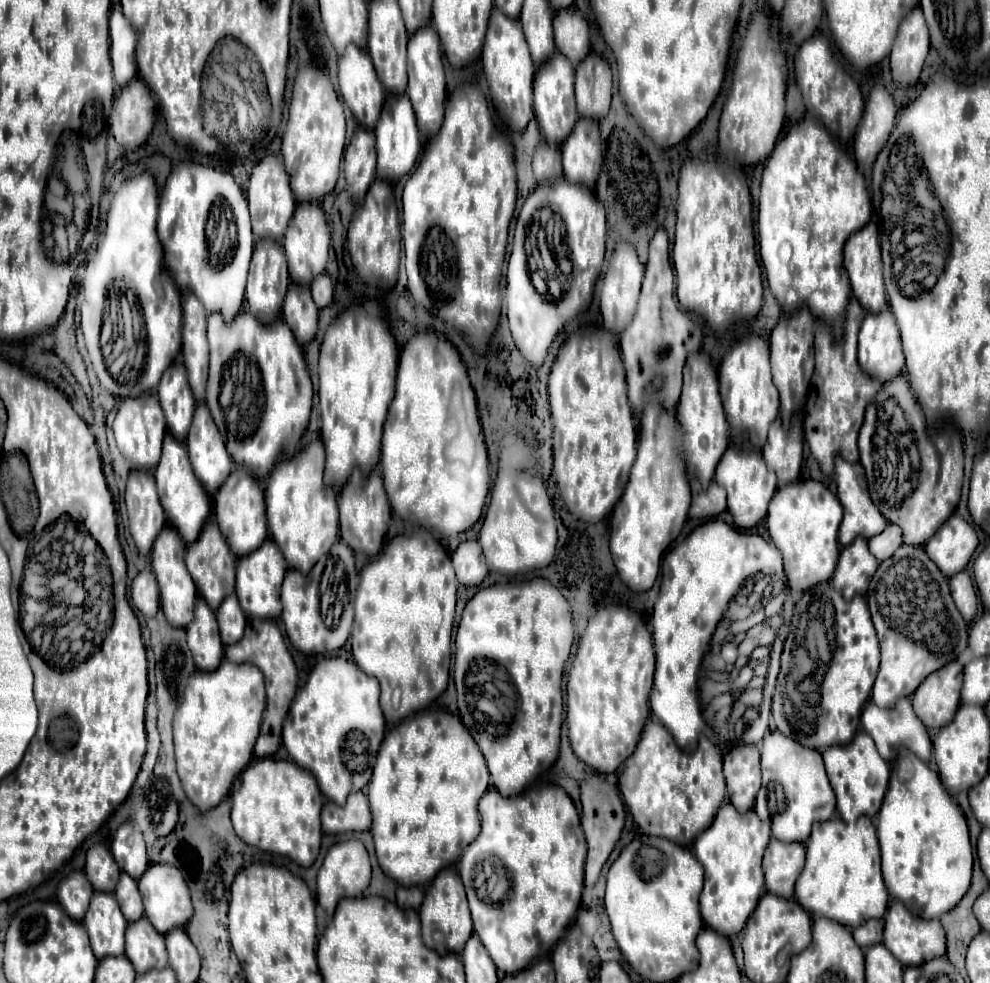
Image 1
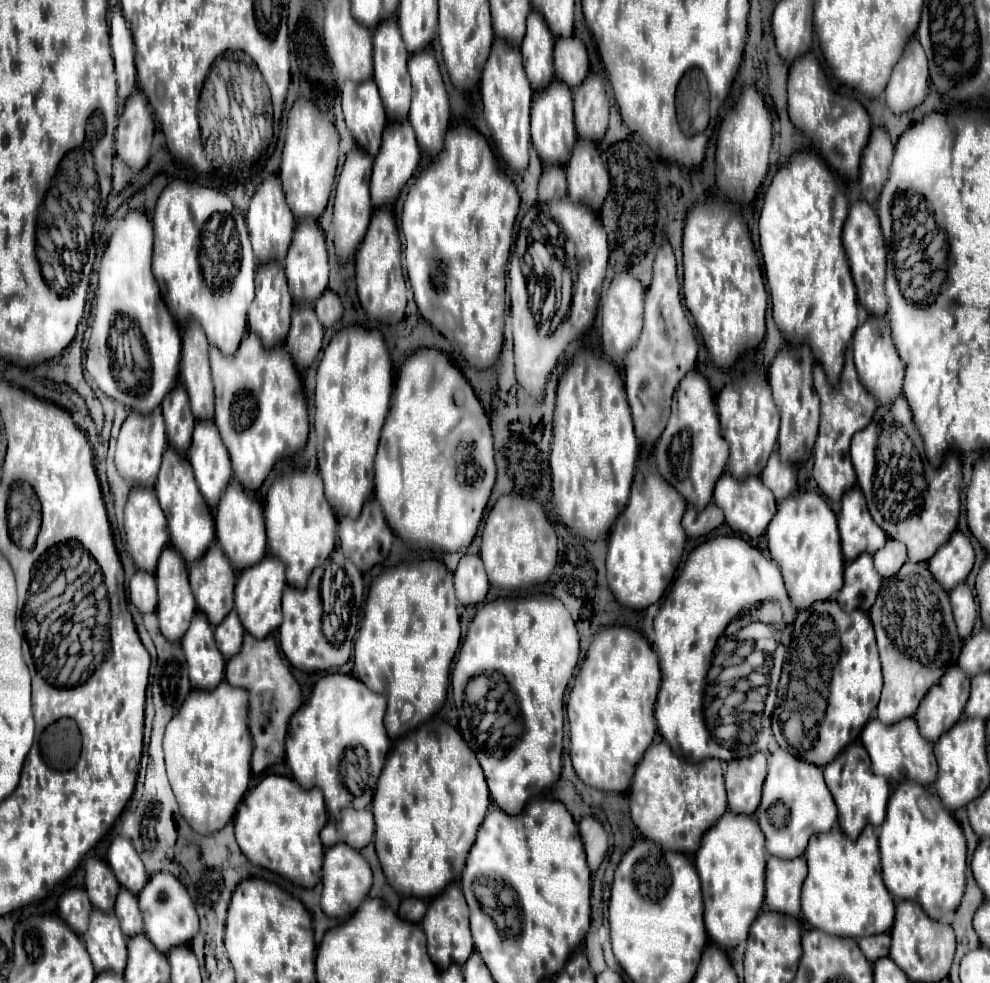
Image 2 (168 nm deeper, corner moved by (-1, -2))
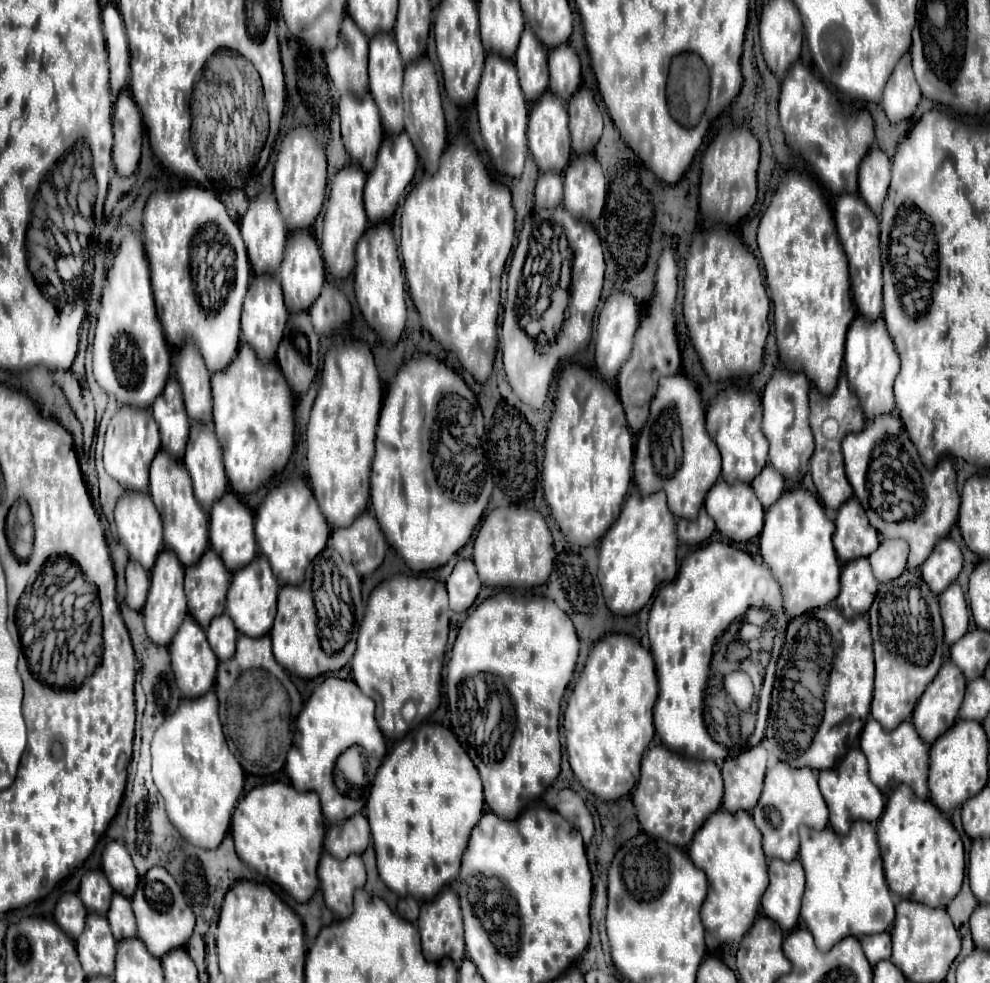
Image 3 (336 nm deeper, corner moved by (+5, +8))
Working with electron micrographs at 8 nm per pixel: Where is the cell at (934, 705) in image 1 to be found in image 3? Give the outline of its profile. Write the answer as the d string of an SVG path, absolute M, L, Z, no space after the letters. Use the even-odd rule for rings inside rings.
M946 661L938 671L938 677L934 677L934 681L930 683L930 689L926 689L926 693L922 695L922 701L918 701L912 713L912 723L918 735L922 737L922 741L932 745L942 733L946 733L956 723L956 715L962 705L964 691L966 691L966 679L962 677L962 671L952 661Z

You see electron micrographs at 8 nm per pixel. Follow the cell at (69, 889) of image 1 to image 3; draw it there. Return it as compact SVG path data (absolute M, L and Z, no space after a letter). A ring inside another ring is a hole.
M66 893L54 909L54 919L58 923L58 927L70 937L70 939L78 939L82 929L84 929L84 921L86 921L86 907L82 905L80 897L76 893Z

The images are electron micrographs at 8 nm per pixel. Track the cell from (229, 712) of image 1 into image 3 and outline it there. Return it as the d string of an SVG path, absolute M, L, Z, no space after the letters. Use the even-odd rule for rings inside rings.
M210 691L206 697L198 697L198 701L182 699L178 709L158 727L152 739L152 779L158 787L160 795L166 803L166 815L170 823L178 829L178 833L192 845L200 849L216 849L230 829L230 817L238 797L244 789L244 769L238 759L230 753L222 723L218 719L218 699L216 693Z

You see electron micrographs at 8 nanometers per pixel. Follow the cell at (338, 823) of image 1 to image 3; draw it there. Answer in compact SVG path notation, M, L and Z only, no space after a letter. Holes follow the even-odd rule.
M356 813L342 825L328 827L324 839L324 849L340 861L344 861L352 853L362 855L368 845L370 845L370 827L364 813Z

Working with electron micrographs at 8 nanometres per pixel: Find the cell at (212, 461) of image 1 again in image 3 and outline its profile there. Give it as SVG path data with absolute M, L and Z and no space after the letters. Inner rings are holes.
M192 425L184 465L192 477L196 501L210 513L214 501L218 501L228 487L222 449L214 437L212 425Z

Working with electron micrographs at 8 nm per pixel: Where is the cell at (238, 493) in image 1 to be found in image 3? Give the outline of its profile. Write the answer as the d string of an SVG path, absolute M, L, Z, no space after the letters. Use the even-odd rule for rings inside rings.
M230 491L220 501L214 503L214 509L212 509L212 515L210 515L210 547L214 549L214 553L218 553L218 557L222 557L222 561L224 561L224 565L230 573L246 567L256 557L254 515Z

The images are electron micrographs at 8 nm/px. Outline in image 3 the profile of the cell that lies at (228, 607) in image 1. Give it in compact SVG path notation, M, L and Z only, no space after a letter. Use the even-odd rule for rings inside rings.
M226 613L222 617L216 617L210 623L210 627L206 629L206 637L220 661L228 661L230 657L234 657L238 631L234 629L234 623L230 621L230 617Z

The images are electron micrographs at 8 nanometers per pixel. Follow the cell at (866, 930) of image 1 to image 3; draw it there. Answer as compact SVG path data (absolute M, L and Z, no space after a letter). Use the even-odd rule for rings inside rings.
M880 933L874 937L860 937L860 943L872 967L878 961L890 959L890 933Z

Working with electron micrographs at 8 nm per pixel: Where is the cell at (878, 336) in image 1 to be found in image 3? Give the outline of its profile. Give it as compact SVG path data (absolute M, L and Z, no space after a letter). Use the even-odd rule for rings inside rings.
M856 317L854 323L848 329L846 337L846 357L844 357L844 369L850 389L860 401L860 407L864 411L866 419L874 419L878 415L886 415L894 411L894 377L900 369L900 359L894 349L894 343L890 341L890 335L886 331L886 325L882 317L878 321L866 321L864 317Z

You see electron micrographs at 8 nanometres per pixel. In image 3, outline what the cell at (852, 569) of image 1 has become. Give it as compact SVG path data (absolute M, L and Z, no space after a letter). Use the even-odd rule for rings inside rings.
M868 559L850 561L840 575L840 595L836 597L836 607L846 619L868 613L878 591L878 581L870 569Z

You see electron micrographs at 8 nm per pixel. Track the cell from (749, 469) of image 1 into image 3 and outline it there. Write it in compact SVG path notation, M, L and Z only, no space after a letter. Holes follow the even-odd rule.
M718 481L704 503L716 529L732 541L748 541L762 531L764 509L750 485L726 485Z

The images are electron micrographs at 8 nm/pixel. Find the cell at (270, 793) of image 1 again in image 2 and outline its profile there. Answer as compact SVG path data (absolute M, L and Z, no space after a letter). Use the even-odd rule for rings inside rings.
M268 775L238 805L234 817L236 841L254 865L276 871L302 887L314 887L320 879L324 857L324 845L318 833L326 821L328 815L320 789L304 789L294 779Z

